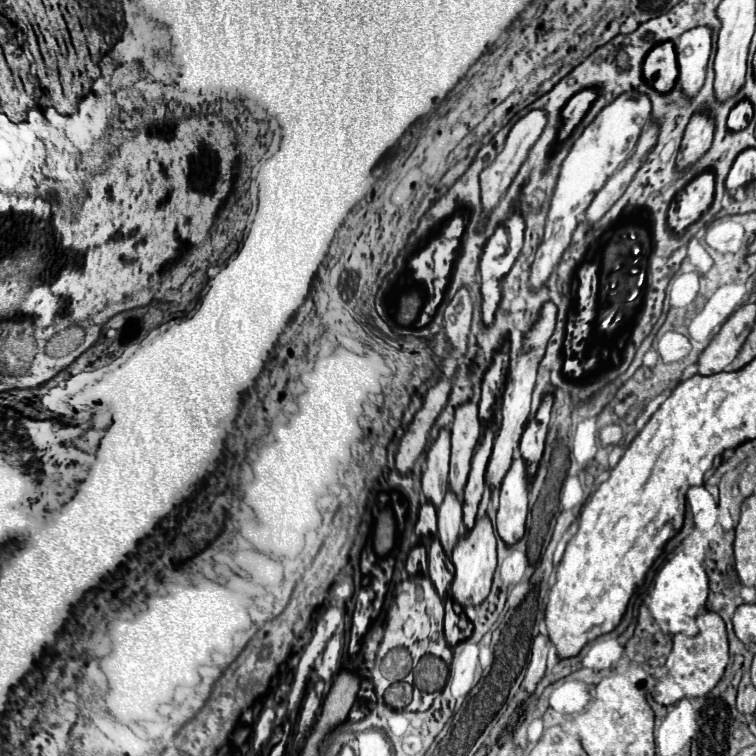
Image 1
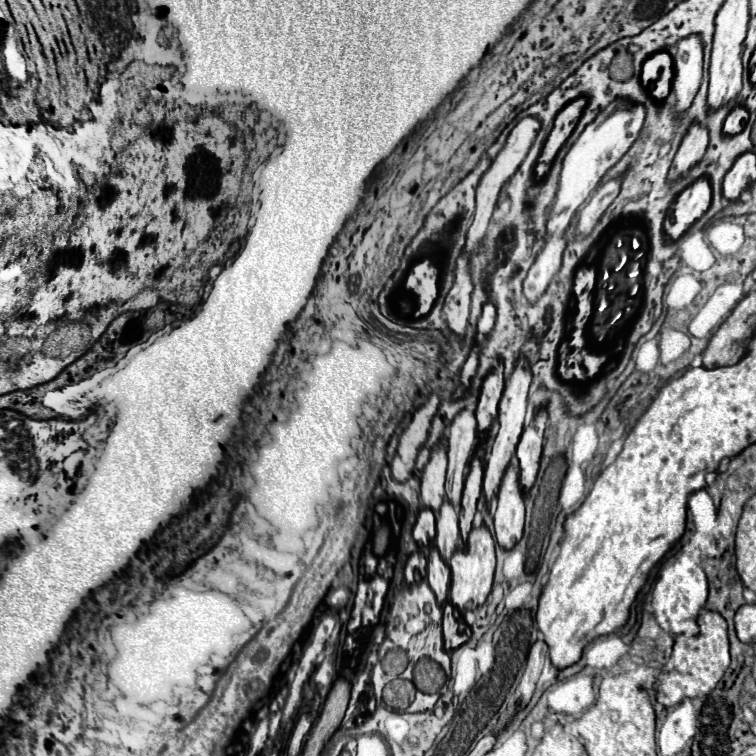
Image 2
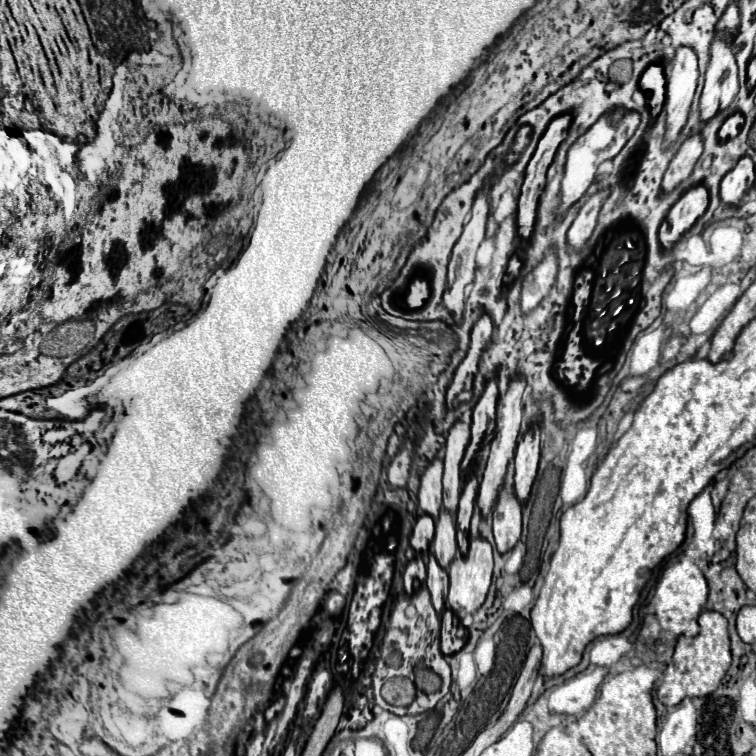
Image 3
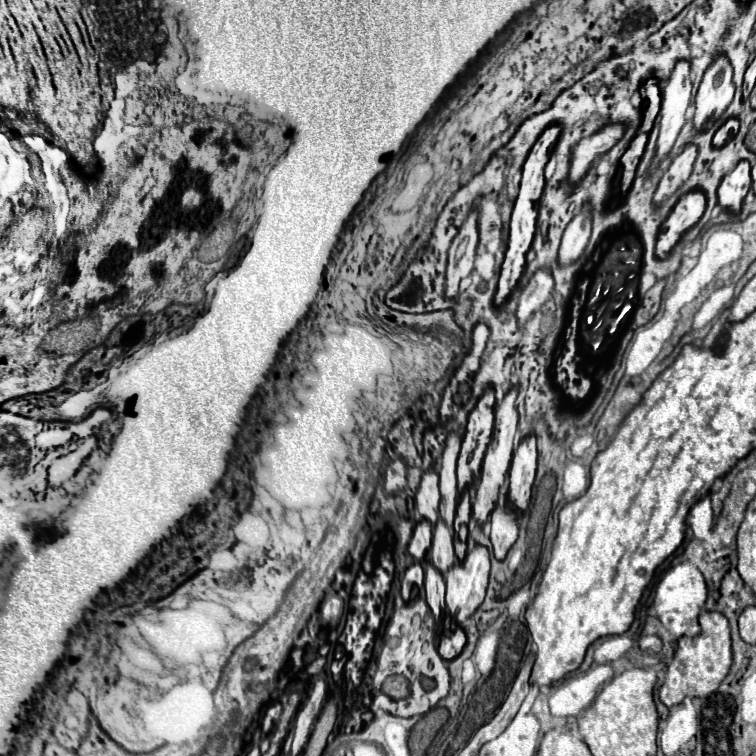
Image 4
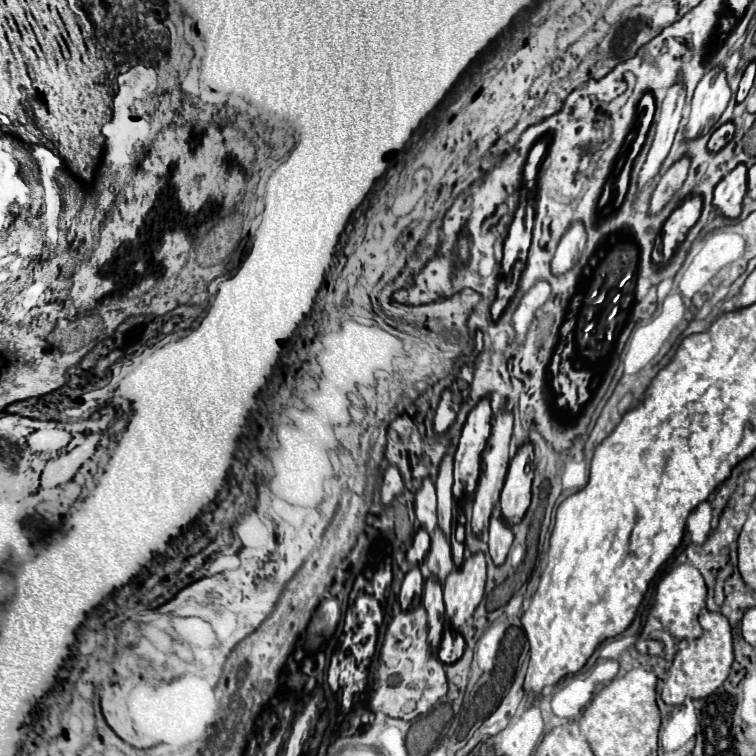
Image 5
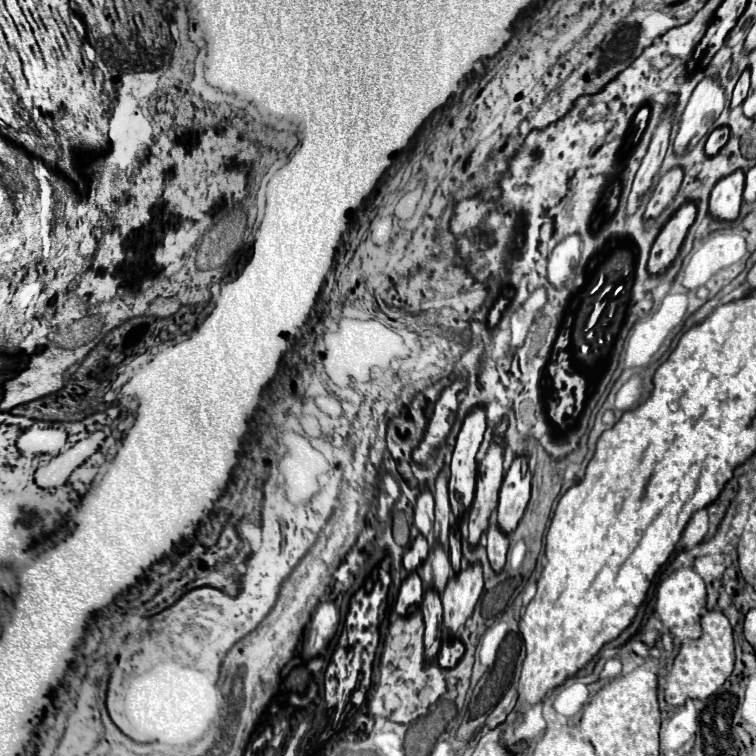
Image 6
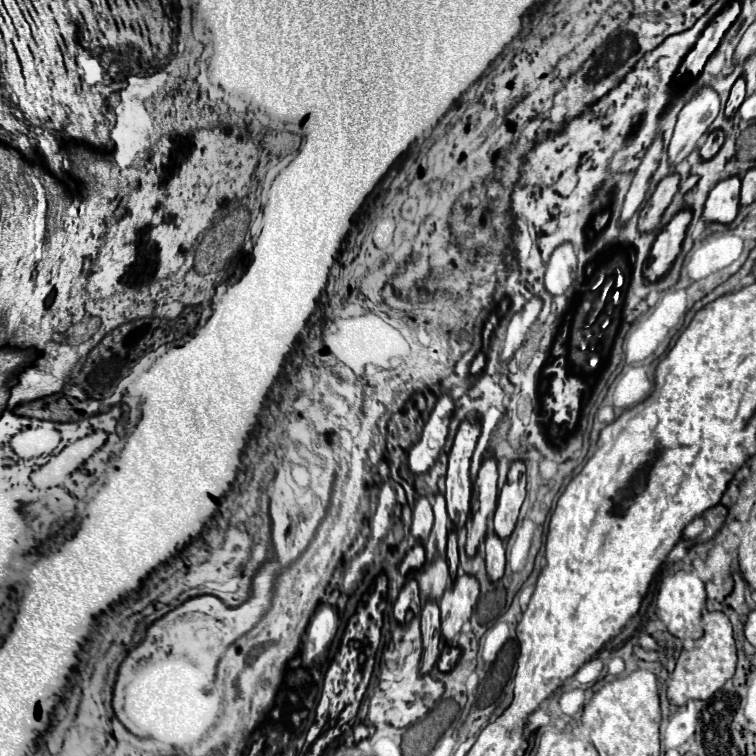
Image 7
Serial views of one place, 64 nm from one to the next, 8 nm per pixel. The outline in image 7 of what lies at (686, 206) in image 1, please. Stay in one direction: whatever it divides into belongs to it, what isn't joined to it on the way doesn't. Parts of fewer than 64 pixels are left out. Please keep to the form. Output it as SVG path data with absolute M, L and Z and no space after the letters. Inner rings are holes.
M690 210L678 212L670 220L670 224L656 236L656 242L650 250L650 256L648 256L648 262L644 268L644 280L646 282L660 280L672 268L672 262L680 254L680 246L684 240L684 232L690 224L690 218L692 218Z

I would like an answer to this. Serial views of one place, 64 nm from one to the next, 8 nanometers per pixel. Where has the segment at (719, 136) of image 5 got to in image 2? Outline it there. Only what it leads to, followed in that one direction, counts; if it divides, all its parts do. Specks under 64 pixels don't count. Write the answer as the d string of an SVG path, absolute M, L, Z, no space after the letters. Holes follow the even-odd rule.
M738 106L738 108L734 108L734 110L728 114L722 132L728 134L728 136L734 136L734 134L738 134L738 132L744 128L746 122L748 122L748 112L746 112L746 108Z

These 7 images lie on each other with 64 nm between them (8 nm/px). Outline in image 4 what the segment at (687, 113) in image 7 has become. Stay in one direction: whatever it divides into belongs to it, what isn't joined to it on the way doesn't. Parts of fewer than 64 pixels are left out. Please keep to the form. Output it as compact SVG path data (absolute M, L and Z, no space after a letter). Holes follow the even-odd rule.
M720 54L714 64L704 72L704 78L698 86L696 98L694 98L694 130L706 130L710 128L722 112L728 108L728 104L734 98L734 84L732 84L732 66L724 54Z

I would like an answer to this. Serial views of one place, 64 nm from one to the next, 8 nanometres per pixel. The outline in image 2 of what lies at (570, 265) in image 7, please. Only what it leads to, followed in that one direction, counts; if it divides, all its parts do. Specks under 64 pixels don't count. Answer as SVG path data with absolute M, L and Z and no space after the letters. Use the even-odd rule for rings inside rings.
M620 178L608 180L604 182L590 198L588 204L584 204L584 208L580 208L578 214L578 224L576 224L576 236L588 236L594 226L598 224L598 220L602 218L602 214L606 212L606 208L612 204L612 200L618 196L620 192Z

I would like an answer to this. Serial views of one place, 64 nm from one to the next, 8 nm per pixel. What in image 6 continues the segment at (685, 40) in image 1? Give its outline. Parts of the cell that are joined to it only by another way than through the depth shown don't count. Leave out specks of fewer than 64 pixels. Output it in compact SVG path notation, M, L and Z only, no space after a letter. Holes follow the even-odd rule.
M670 96L668 98L668 110L664 112L664 118L662 122L658 124L654 136L652 136L652 142L650 142L650 148L636 172L636 178L634 178L634 184L632 184L632 192L628 196L628 206L626 206L626 214L634 214L640 206L640 200L642 196L648 192L648 188L652 186L652 178L654 174L660 170L660 164L664 160L664 154L666 154L666 148L668 148L668 142L670 142L670 126L672 126L672 106L678 102L676 96Z

